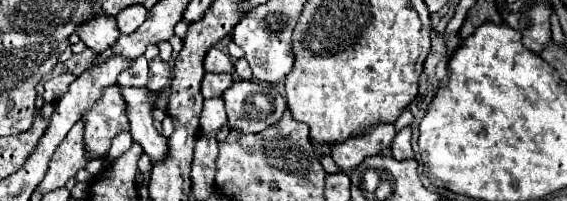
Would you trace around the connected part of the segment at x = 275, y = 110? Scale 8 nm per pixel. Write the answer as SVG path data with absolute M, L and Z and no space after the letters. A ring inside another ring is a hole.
M255 80L233 82L233 86L225 90L223 100L229 128L239 128L241 132L261 132L275 124L287 110L285 98L273 84Z

